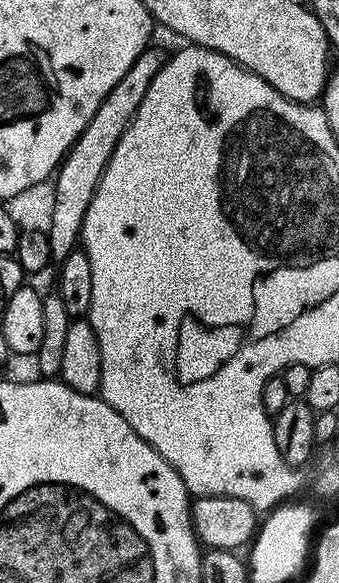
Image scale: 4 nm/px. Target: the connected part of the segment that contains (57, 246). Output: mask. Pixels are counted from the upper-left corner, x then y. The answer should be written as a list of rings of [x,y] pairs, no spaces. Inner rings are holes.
[[[156,46],[145,48],[139,58],[131,64],[131,68],[123,74],[123,78],[112,87],[107,98],[99,106],[99,110],[92,116],[91,122],[80,134],[80,138],[67,151],[65,159],[61,162],[55,174],[53,185],[55,187],[55,209],[53,222],[46,231],[51,259],[60,264],[73,252],[80,241],[83,218],[86,217],[87,206],[90,205],[98,182],[105,172],[106,164],[118,145],[119,138],[126,132],[127,126],[138,112],[139,106],[146,97],[147,90],[167,59],[166,52]]]

